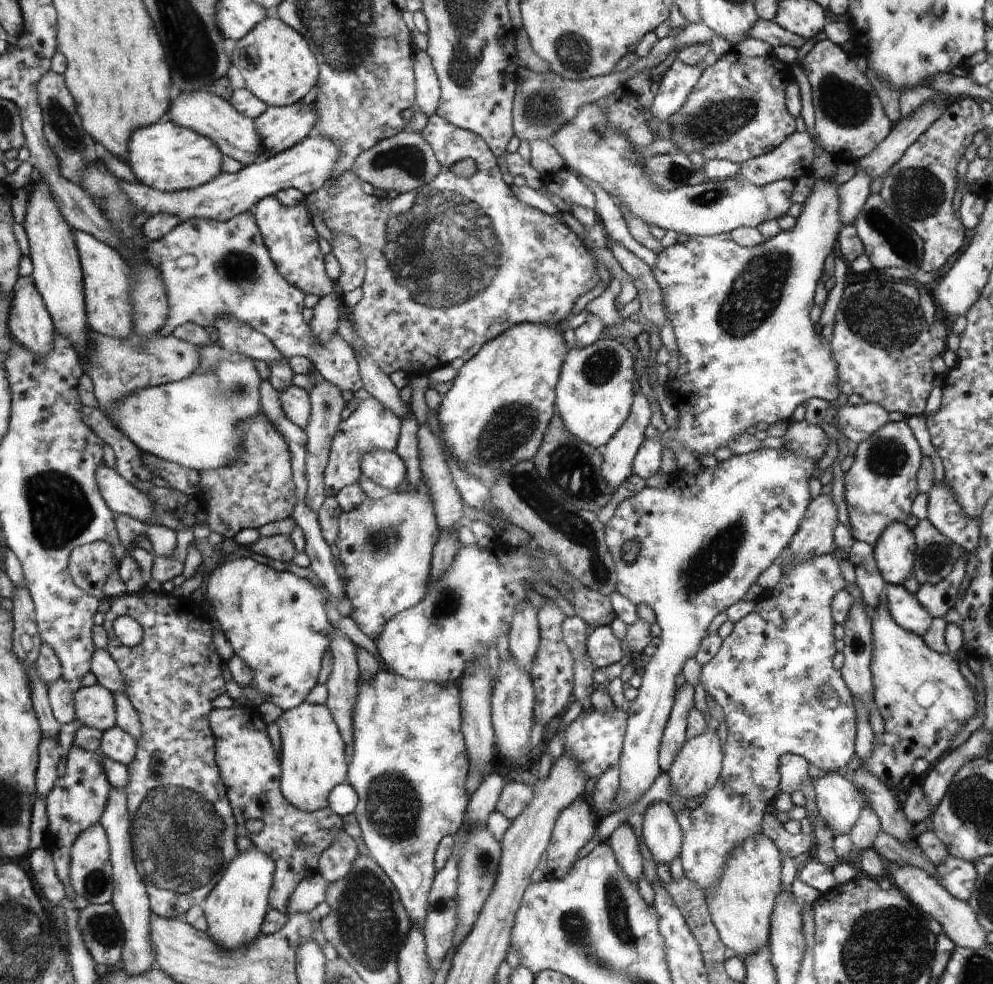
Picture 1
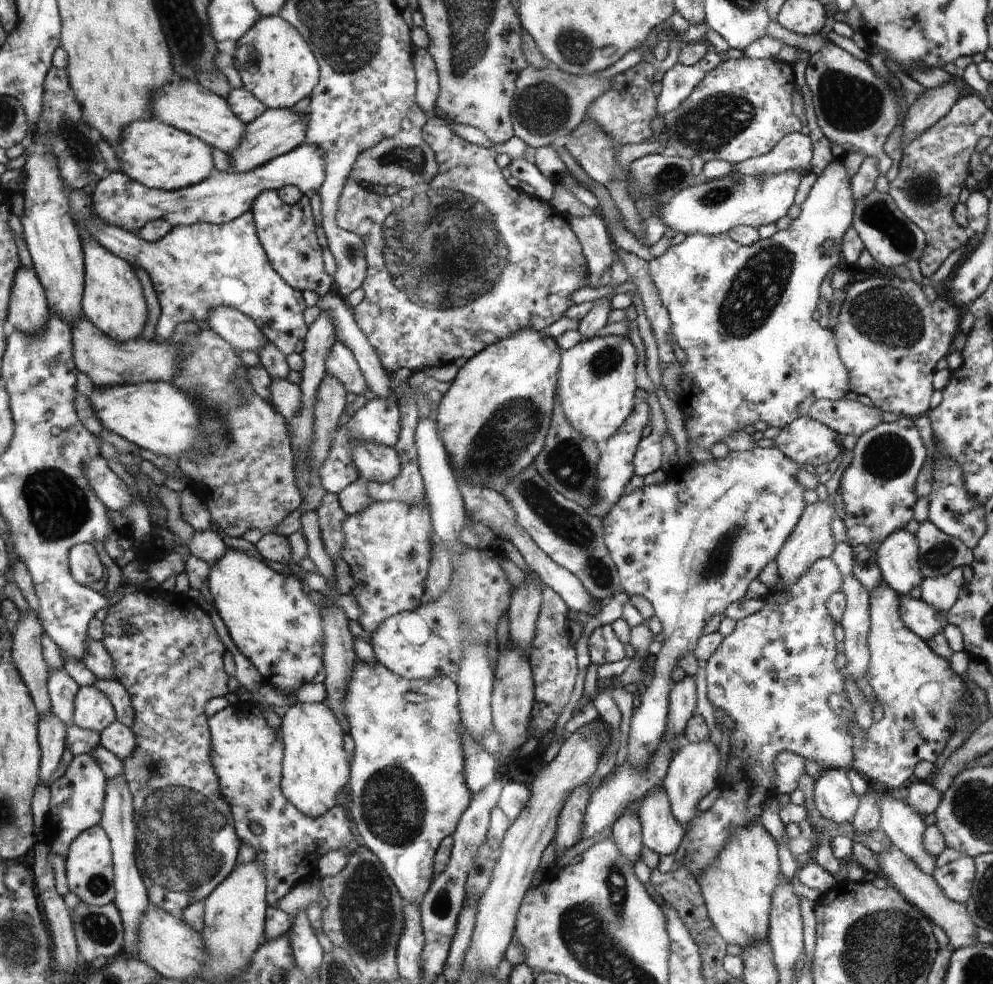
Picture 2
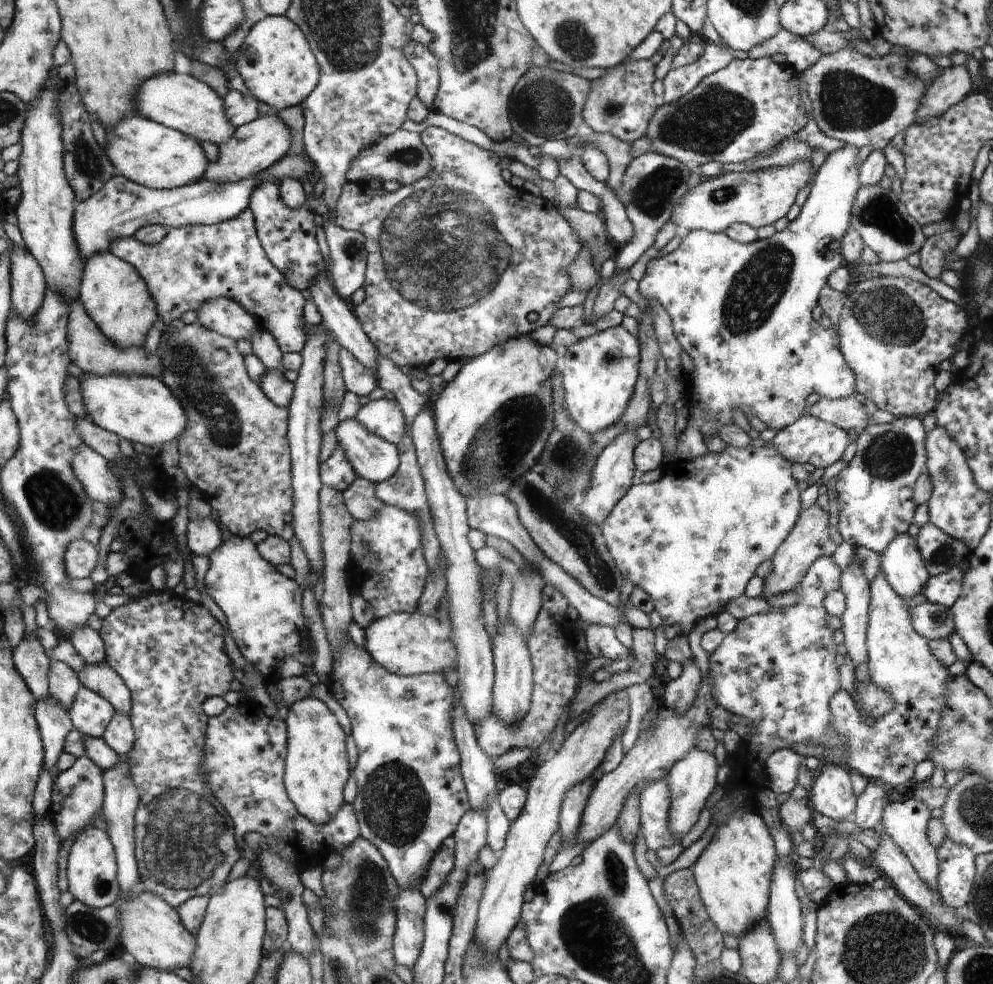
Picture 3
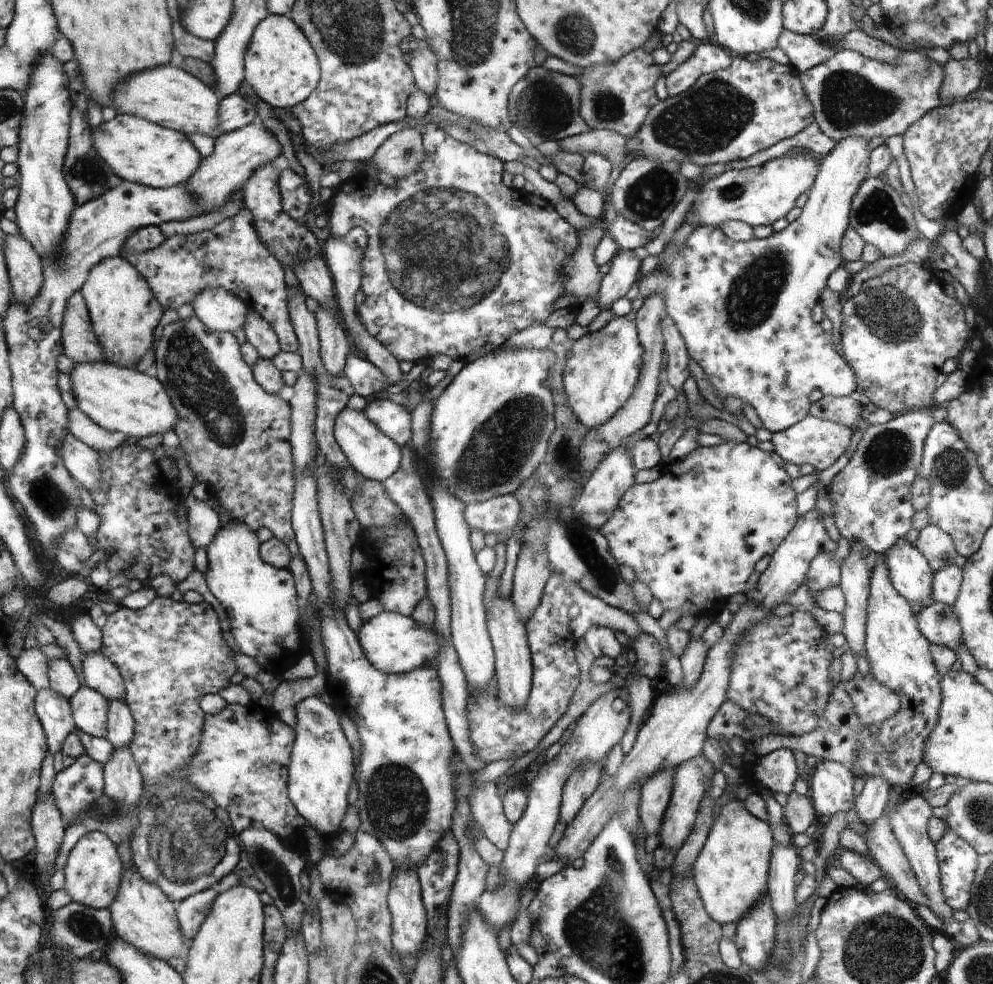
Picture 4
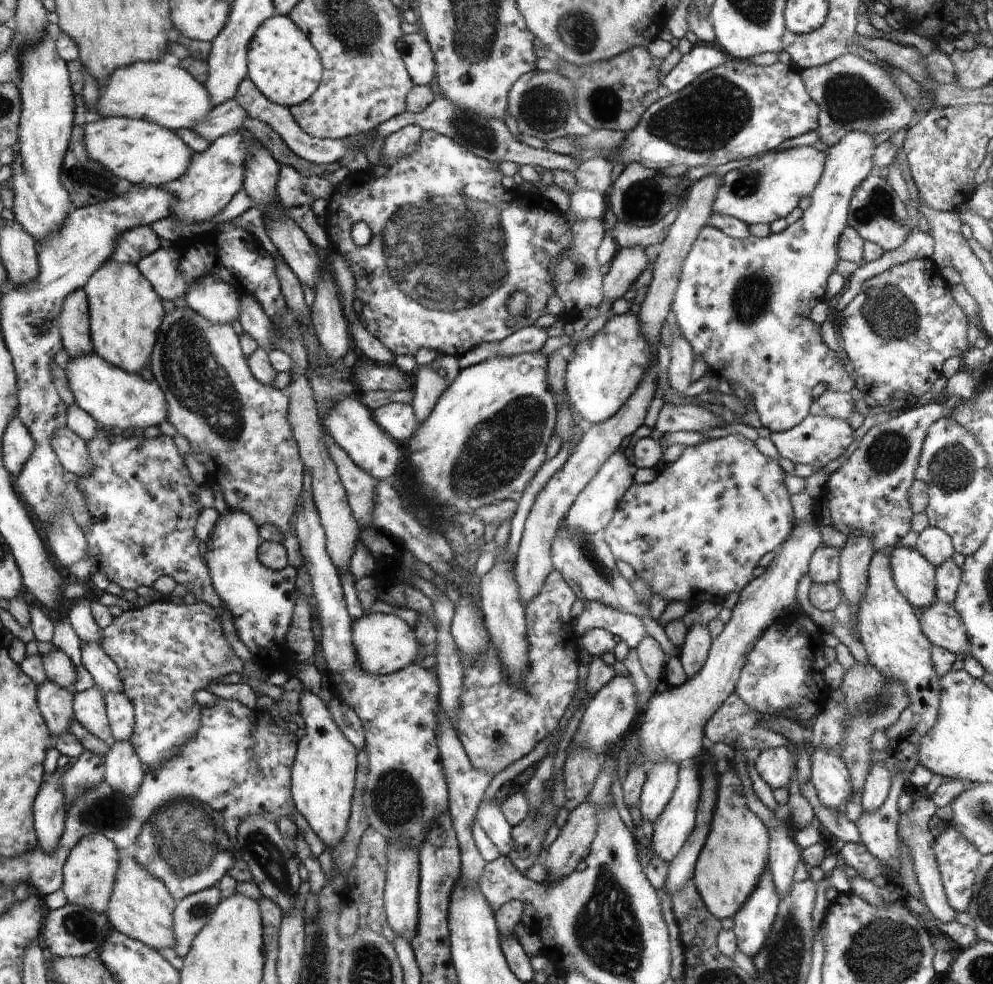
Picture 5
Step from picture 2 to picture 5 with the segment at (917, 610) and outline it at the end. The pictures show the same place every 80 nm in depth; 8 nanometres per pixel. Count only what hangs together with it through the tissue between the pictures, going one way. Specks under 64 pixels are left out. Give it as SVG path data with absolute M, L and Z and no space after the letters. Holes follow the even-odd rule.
M934 602L923 610L919 622L922 633L932 645L955 653L959 659L971 652L964 624L953 606Z

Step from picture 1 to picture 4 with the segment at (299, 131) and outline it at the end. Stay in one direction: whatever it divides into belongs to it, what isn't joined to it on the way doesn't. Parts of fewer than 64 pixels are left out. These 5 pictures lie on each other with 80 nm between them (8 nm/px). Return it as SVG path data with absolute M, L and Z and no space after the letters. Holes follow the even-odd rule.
M258 118L239 130L221 134L215 138L214 152L210 157L203 158L199 170L184 186L190 188L192 193L199 197L199 201L207 210L227 203L232 196L242 200L243 189L248 180L259 168L272 164L274 159L282 154L282 146L276 137L272 132L268 132Z

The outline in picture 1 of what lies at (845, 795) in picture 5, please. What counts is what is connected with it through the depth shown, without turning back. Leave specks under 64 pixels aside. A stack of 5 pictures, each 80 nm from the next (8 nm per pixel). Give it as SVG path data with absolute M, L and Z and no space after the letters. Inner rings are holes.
M826 773L814 782L818 816L834 832L834 836L849 834L866 804L864 793L858 792L844 776Z

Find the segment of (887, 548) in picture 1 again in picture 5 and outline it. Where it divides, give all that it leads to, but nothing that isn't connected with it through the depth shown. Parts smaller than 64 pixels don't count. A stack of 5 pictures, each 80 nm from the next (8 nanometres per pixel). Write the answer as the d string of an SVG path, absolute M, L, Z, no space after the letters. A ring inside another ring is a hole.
M900 544L892 547L890 568L896 589L911 606L924 610L937 602L936 570L915 548Z

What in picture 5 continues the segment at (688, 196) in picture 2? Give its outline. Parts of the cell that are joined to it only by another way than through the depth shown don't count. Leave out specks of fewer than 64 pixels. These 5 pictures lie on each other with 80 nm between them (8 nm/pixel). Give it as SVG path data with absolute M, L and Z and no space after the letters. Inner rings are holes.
M810 146L768 152L746 166L736 168L722 176L716 199L712 204L713 214L726 214L744 222L748 226L770 225L798 207L800 198L809 197L819 185L824 171L826 152Z

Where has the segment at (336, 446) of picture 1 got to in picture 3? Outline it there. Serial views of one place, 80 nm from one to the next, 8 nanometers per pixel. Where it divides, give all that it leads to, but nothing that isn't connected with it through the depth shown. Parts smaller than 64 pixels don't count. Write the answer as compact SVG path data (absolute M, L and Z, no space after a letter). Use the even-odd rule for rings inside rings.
M381 398L362 405L355 416L371 433L397 445L407 432L403 409L396 399ZM339 446L325 462L319 465L319 476L322 478L323 486L335 488L337 491L350 487L357 477L355 469Z

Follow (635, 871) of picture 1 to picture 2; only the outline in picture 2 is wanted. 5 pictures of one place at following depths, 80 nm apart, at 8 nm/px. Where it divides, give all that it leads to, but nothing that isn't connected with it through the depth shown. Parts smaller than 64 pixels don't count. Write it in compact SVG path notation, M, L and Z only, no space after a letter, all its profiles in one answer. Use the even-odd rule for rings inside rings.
M624 810L615 820L611 832L620 852L634 865L644 849L638 813Z

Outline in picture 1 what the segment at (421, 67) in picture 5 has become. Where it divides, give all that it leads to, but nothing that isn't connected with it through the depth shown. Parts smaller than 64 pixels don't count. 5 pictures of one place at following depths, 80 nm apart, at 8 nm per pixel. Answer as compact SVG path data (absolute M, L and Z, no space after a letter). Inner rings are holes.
M419 48L416 53L415 73L418 85L415 107L416 110L422 111L427 118L430 118L438 108L441 88L430 56Z

